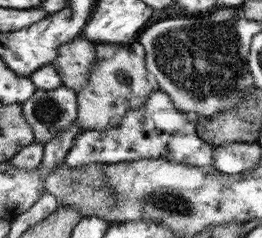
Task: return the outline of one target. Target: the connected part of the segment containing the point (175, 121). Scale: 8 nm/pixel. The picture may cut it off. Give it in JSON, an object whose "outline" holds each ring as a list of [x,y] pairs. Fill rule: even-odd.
{"outline":[[[154,85],[144,107],[129,111],[120,125],[108,131],[81,131],[70,153],[65,157],[68,167],[84,167],[93,162],[114,164],[140,159],[166,159],[172,163],[186,163],[194,167],[210,167],[214,162],[213,146],[200,138],[196,117],[176,109],[171,96]]]}

